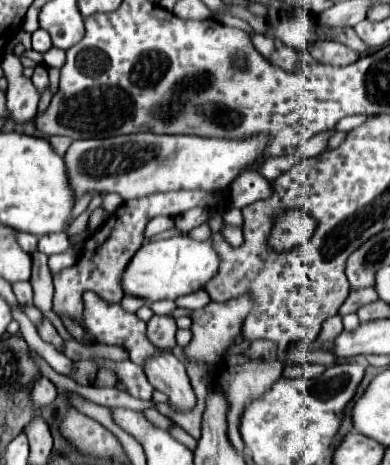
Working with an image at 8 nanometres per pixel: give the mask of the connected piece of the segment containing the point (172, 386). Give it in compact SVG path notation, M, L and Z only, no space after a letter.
M157 350L153 356L149 356L143 364L145 376L149 382L165 392L173 404L179 406L181 412L195 406L195 394L191 390L189 376L185 372L185 364L177 360L171 352Z

